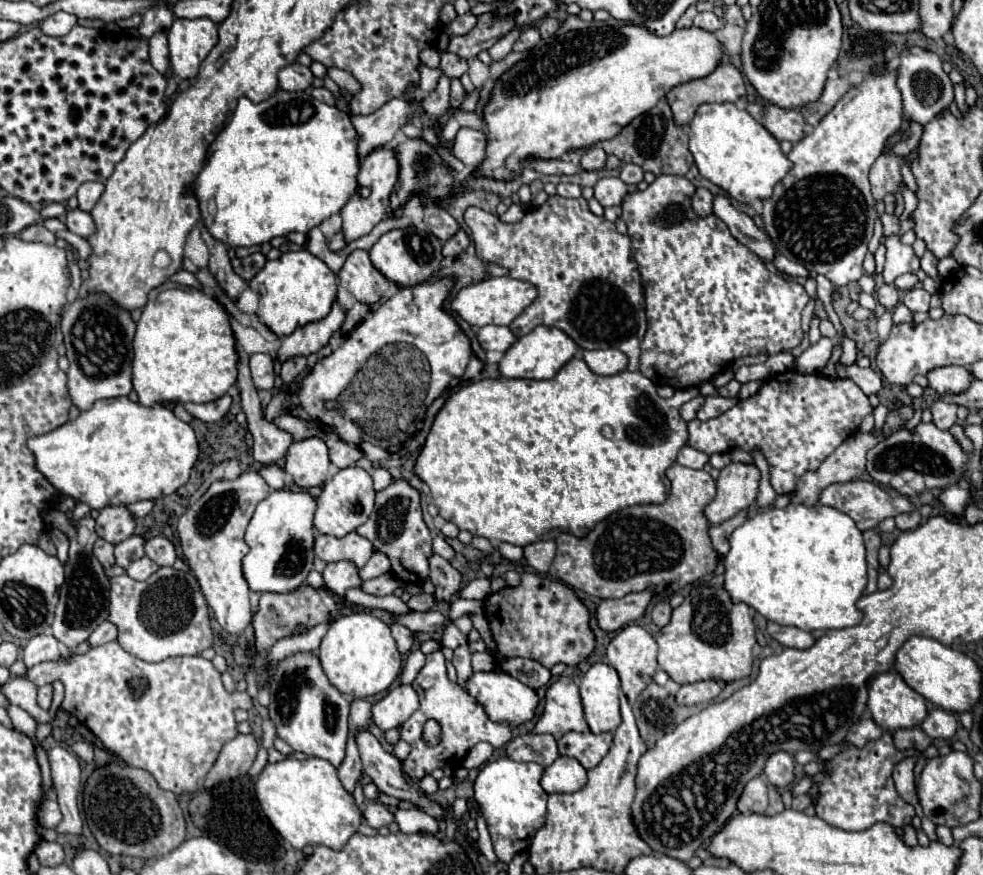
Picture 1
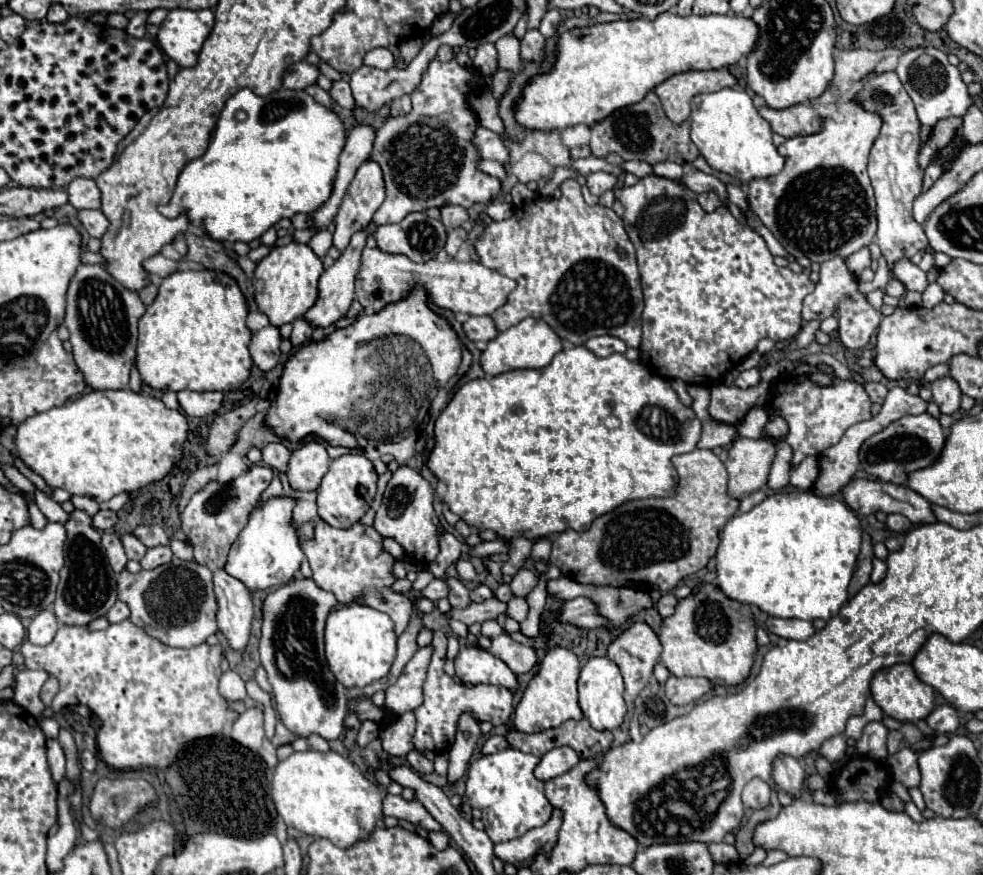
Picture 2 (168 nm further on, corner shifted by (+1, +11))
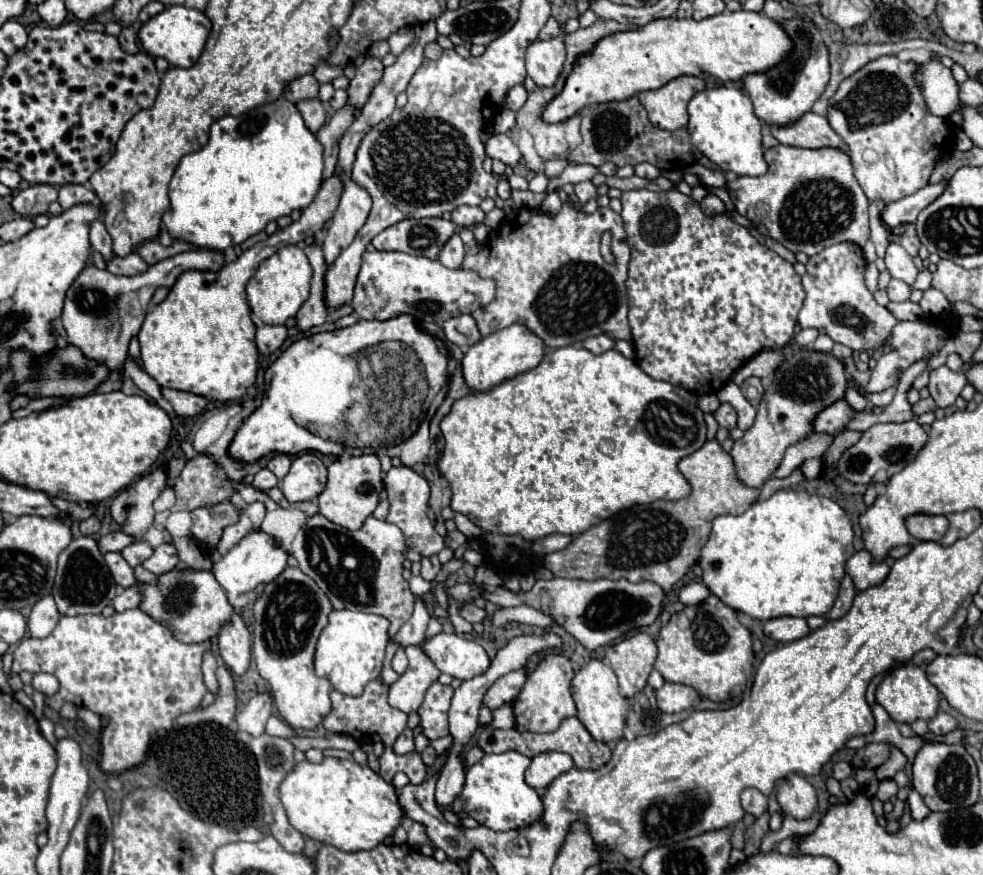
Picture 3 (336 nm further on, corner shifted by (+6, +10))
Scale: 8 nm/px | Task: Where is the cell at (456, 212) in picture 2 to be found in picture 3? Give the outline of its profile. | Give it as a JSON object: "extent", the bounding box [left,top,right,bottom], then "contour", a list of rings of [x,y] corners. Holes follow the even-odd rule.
{"extent":[451,206,485,226],"contour":[[[459,206],[459,208],[451,214],[453,222],[459,224],[459,226],[477,224],[477,222],[483,220],[483,216],[485,216],[485,212],[483,212],[479,206],[473,206],[473,208],[471,208],[471,206]]]}

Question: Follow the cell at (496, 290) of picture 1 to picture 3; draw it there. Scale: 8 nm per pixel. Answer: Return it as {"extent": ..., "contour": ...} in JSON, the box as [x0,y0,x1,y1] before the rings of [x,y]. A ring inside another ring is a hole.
{"extent":[353,252,495,322],"contour":[[[365,252],[363,266],[357,276],[353,310],[363,320],[389,320],[409,314],[415,322],[445,322],[449,318],[471,314],[487,306],[495,296],[495,282],[483,280],[471,270],[451,270],[439,260],[411,256],[405,252]]]}

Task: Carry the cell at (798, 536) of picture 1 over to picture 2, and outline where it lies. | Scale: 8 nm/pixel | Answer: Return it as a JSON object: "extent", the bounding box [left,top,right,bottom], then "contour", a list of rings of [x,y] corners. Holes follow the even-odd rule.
{"extent":[716,491,862,621],"contour":[[[778,491],[772,493],[770,497],[766,497],[766,501],[762,501],[760,505],[756,505],[752,511],[748,513],[740,513],[734,515],[722,529],[722,541],[720,547],[716,551],[716,573],[718,573],[718,587],[724,591],[724,595],[728,595],[730,599],[748,603],[748,605],[756,605],[760,607],[764,613],[772,615],[772,617],[784,617],[784,619],[806,619],[806,621],[814,621],[814,619],[832,619],[838,615],[840,607],[848,601],[848,583],[854,575],[854,569],[858,567],[858,553],[860,553],[860,541],[862,541],[862,527],[858,517],[854,515],[854,511],[842,503],[836,497],[818,497],[812,491]]]}

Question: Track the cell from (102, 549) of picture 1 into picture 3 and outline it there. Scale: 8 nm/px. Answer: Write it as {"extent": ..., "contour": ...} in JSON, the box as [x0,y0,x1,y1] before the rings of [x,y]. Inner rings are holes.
{"extent":[105,552,137,588],"contour":[[[109,552],[109,554],[105,554],[105,562],[107,562],[109,570],[111,570],[113,580],[115,580],[119,586],[131,588],[131,586],[137,584],[137,578],[135,578],[135,574],[133,574],[133,568],[123,560],[123,556],[121,556],[119,552]]]}

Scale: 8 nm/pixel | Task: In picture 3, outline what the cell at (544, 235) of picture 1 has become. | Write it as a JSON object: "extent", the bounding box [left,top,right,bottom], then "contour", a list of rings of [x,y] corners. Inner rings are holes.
{"extent":[465,202,631,348],"contour":[[[565,202],[557,216],[519,208],[507,216],[501,228],[491,232],[485,246],[481,244],[477,252],[467,252],[465,256],[465,270],[491,278],[497,286],[493,302],[471,316],[483,338],[521,322],[549,348],[581,344],[585,338],[599,334],[607,334],[613,340],[631,340],[625,294],[627,264],[627,234],[621,216],[611,208],[581,214]],[[605,230],[613,234],[615,264],[607,264],[599,252],[599,240]]]}

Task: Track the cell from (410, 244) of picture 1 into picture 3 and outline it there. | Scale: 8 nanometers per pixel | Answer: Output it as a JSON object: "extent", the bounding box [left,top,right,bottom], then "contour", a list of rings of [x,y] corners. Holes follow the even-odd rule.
{"extent":[371,218,463,260],"contour":[[[445,218],[401,220],[377,234],[371,244],[377,250],[399,250],[435,260],[445,242],[463,228]]]}

